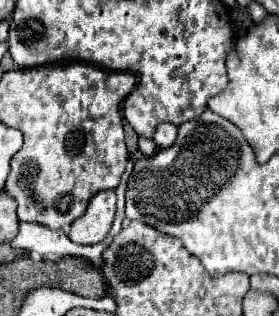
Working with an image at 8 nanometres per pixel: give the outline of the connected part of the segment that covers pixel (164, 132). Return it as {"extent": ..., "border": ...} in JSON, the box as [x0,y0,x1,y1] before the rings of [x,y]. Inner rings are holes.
{"extent":[154,123,178,147],"border":[[[160,123],[158,133],[154,135],[154,141],[158,147],[170,147],[174,141],[176,141],[176,135],[178,135],[178,127],[176,125],[170,125],[170,123]]]}

